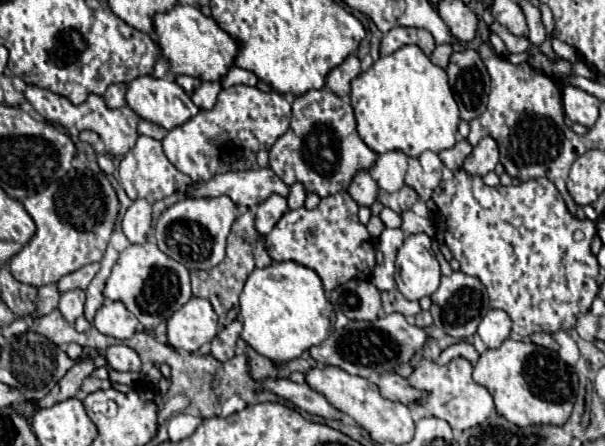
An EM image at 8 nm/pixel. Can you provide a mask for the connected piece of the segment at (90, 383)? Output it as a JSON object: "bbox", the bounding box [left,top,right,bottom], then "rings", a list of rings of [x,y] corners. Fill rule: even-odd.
{"bbox":[83,377,113,393],"rings":[[[85,377],[85,381],[83,381],[83,391],[85,393],[93,393],[93,391],[101,391],[101,389],[111,389],[113,387],[113,383],[109,381],[109,379],[105,379],[105,381],[101,381],[101,379],[95,379],[95,377]]]}

